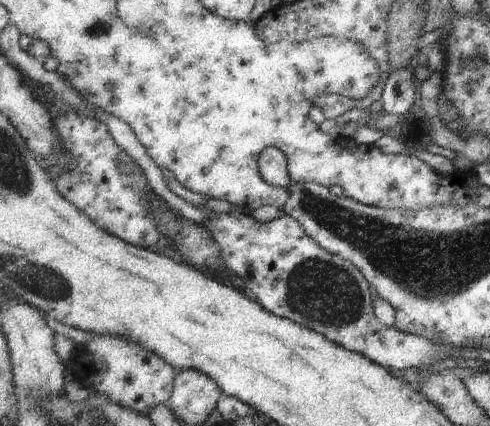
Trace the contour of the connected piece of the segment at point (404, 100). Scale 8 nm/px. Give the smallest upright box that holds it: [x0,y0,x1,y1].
[379,68,416,116]

